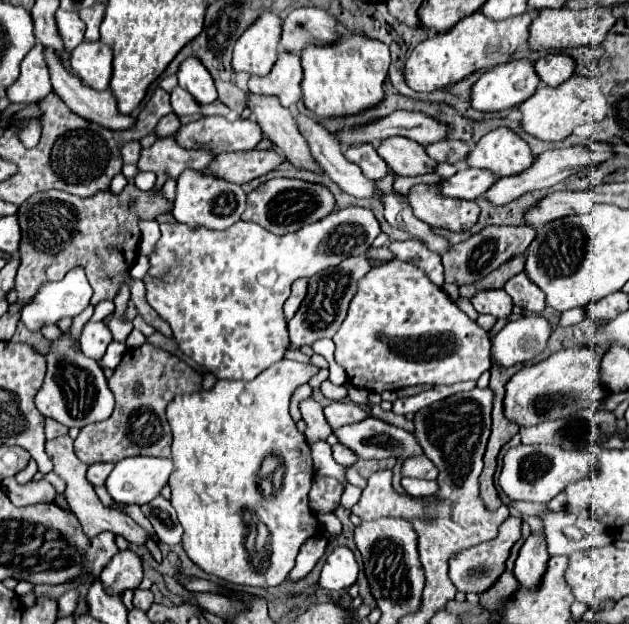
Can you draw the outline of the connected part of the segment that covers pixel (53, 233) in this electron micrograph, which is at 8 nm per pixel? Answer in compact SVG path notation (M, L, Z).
M128 184L122 196L114 196L112 192L96 194L94 198L74 198L74 194L48 190L42 194L34 194L28 202L24 202L18 210L18 220L22 228L20 242L20 270L16 276L16 292L18 298L30 300L36 296L42 284L56 282L66 276L68 270L80 266L86 270L88 282L94 288L94 296L90 304L98 304L100 300L114 300L120 284L130 282L132 302L136 304L138 314L154 326L166 338L172 338L170 326L156 318L154 308L146 302L144 284L140 280L130 278L130 268L138 254L140 244L140 228L138 220L148 218L154 220L158 214L166 212L166 200L162 194L140 192L134 184Z

